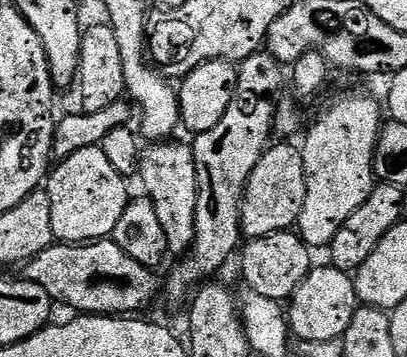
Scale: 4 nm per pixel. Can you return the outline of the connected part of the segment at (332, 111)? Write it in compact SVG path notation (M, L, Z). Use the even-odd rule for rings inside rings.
M345 96L335 101L306 134L301 157L307 194L295 228L310 249L328 249L343 222L372 194L375 187L373 155L383 127L381 112L383 116L382 105L380 108L369 96Z

